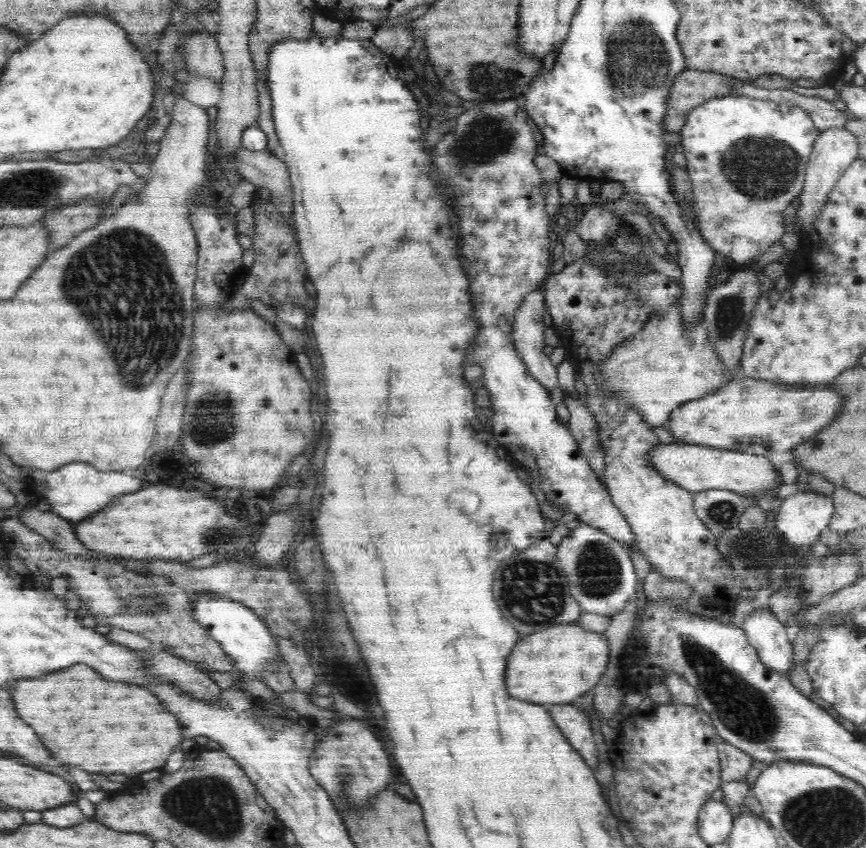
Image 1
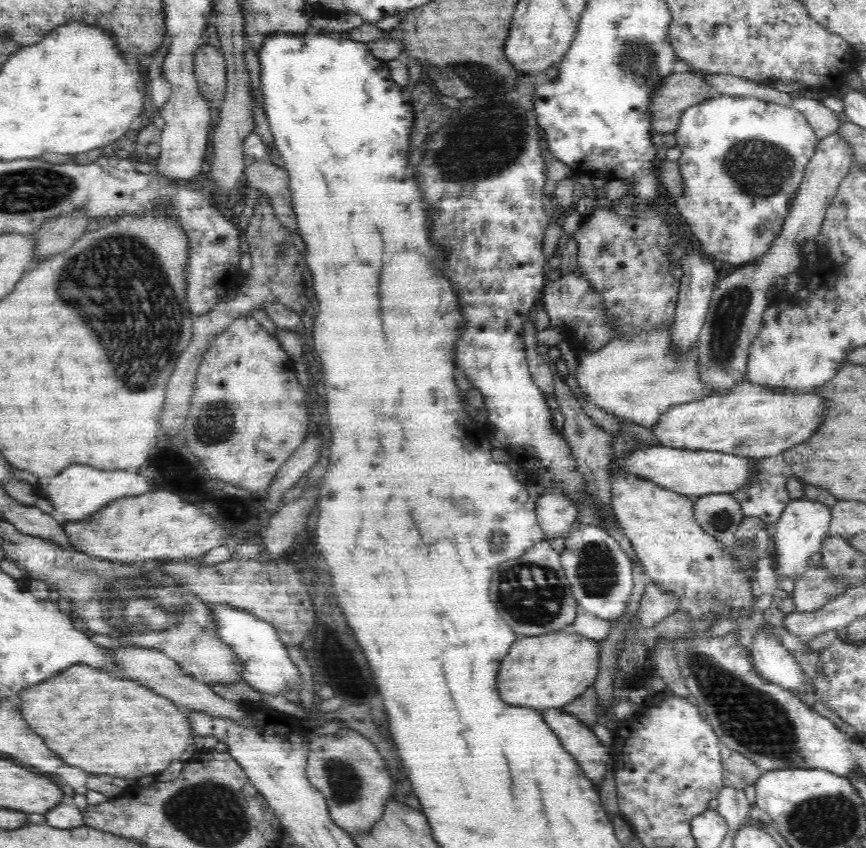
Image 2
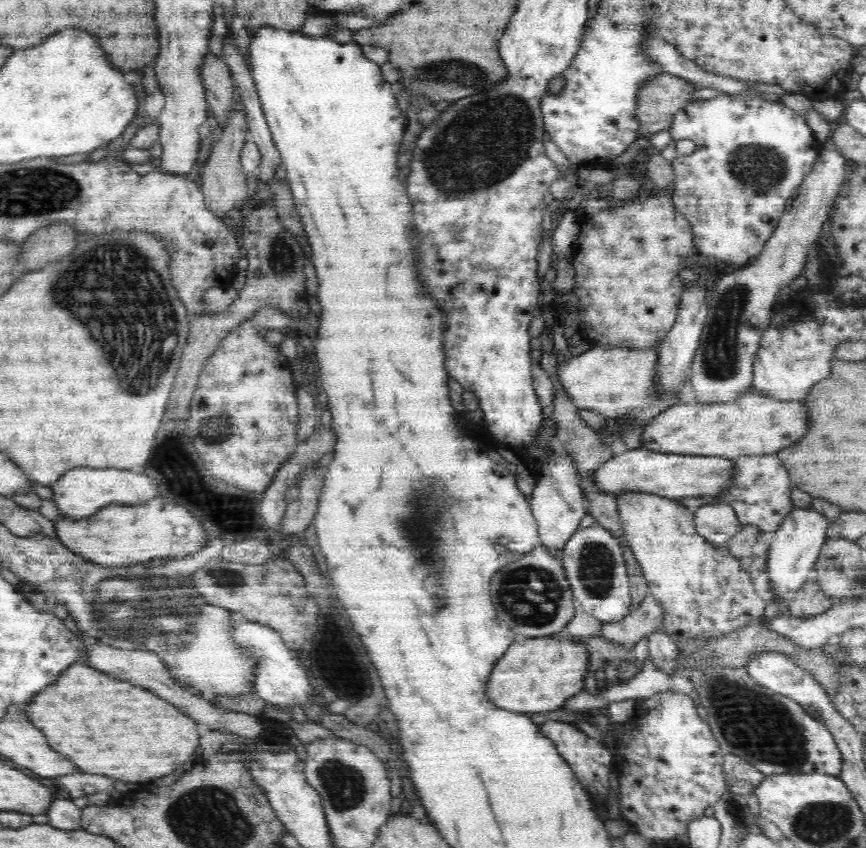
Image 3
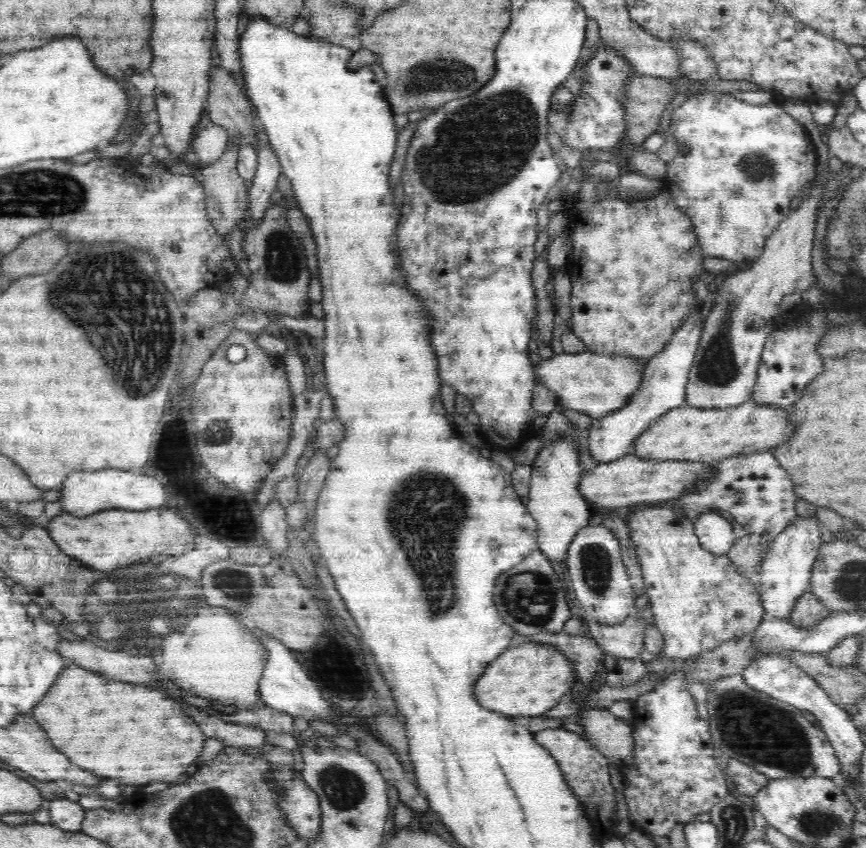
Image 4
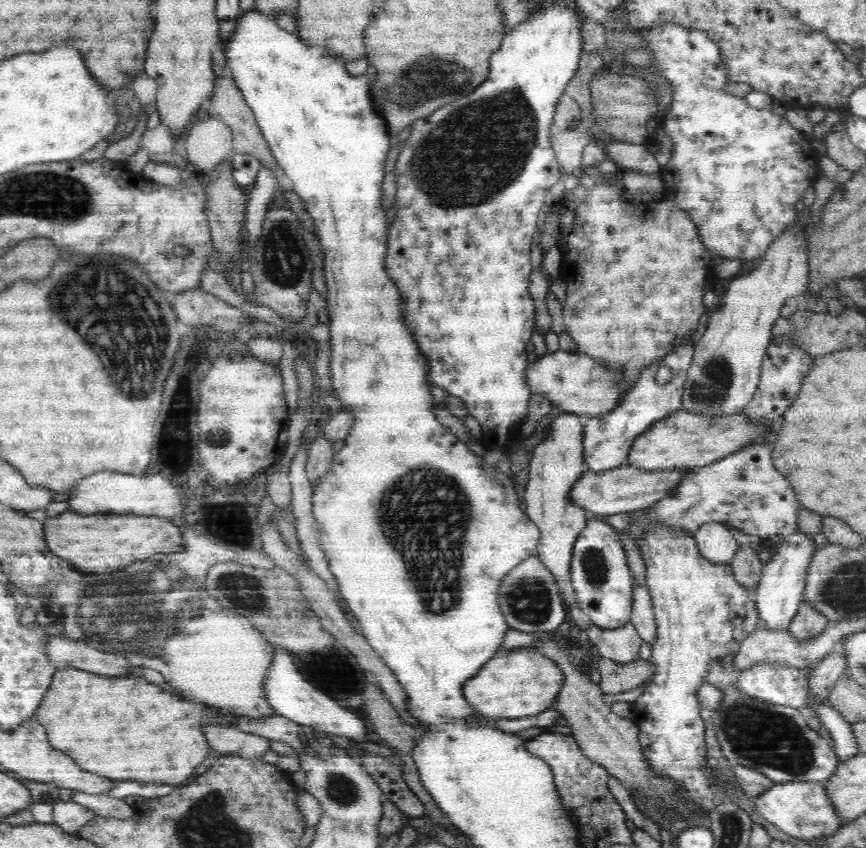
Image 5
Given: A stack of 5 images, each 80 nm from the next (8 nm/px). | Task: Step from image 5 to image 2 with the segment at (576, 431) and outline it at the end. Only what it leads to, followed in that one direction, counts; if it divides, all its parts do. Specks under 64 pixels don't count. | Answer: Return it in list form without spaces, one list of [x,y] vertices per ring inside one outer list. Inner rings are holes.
[[[540,489],[539,494],[535,501],[535,513],[545,539],[550,541],[555,538],[566,538],[575,528],[579,515],[574,502],[563,498],[563,494],[557,489]]]

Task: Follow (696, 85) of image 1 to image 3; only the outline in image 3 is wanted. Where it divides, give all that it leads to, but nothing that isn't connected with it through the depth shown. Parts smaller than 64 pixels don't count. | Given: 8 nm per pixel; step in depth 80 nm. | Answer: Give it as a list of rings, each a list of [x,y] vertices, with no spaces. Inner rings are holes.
[[[662,73],[654,78],[648,78],[637,90],[636,113],[638,114],[635,119],[639,122],[640,136],[653,136],[660,133],[661,130],[668,130],[673,123],[674,116],[686,108],[686,105],[696,102],[692,97],[694,90],[698,90],[698,86],[681,77]]]

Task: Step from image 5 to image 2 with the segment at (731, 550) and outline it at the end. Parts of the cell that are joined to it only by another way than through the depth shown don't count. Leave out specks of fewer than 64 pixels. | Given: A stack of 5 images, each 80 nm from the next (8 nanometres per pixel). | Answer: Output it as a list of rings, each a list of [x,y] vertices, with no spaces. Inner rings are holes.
[[[728,492],[704,494],[694,505],[695,520],[706,534],[719,540],[728,536],[732,540],[744,518],[739,502]]]

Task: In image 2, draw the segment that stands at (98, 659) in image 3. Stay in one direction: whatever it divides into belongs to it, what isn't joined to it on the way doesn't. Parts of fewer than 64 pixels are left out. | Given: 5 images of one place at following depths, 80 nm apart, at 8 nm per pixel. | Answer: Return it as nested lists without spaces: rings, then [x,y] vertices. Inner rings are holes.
[[[130,646],[117,648],[117,652],[120,652],[118,662],[121,662],[120,670],[122,672],[110,672],[110,674],[114,676],[118,674],[118,678],[126,678],[126,680],[136,681],[142,686],[148,686],[154,692],[158,692],[158,694],[162,694],[162,696],[174,702],[184,712],[186,709],[200,709],[200,711],[205,711],[210,715],[241,719],[242,711],[238,710],[234,701],[216,695],[208,685],[200,682],[197,678],[186,676],[182,667],[174,660],[166,657],[161,650]]]

